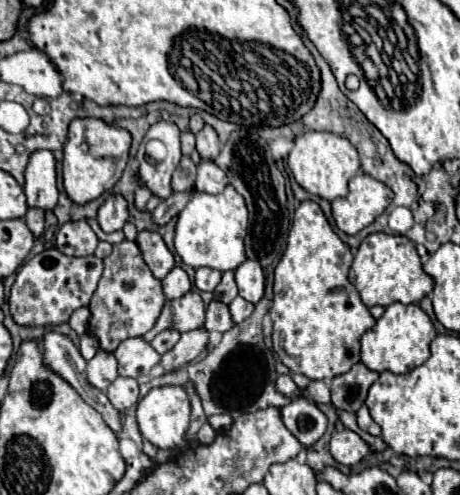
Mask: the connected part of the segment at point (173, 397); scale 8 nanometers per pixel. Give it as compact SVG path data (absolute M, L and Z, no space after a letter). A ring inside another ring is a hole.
M165 385L151 389L139 403L137 403L137 421L141 435L151 441L159 449L185 449L185 431L189 427L189 395L181 385Z

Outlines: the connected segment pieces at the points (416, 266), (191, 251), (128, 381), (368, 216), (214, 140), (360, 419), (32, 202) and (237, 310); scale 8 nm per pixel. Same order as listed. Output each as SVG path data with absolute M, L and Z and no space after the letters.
M371 233L367 235L355 255L355 261L349 271L349 281L359 291L363 303L367 307L391 303L419 303L433 291L433 279L423 271L421 259L415 251L415 245L405 235L387 235L387 233Z
M227 185L219 195L195 191L185 209L177 215L175 249L185 265L191 265L195 269L211 267L217 271L229 271L237 269L247 259L243 245L245 235L247 207L243 197L231 185Z
M117 377L107 389L107 397L109 397L111 405L123 413L125 409L129 409L131 405L137 403L139 385L133 377Z
M358 173L351 179L351 183L348 184L349 192L345 197L337 197L331 205L333 205L333 219L337 223L337 227L341 231L345 231L347 235L355 235L359 233L363 227L371 225L385 209L387 205L391 203L393 199L393 193L391 189L387 189L387 185L383 185L381 181L373 179L371 175L367 173Z
M205 125L197 133L197 151L203 159L215 159L219 155L221 141L219 141L219 137L211 125Z
M363 405L363 407L355 413L355 417L357 417L357 423L359 423L359 427L361 427L363 431L367 431L367 433L371 433L371 435L381 435L381 429L379 429L379 425L371 419L367 405Z
M39 149L31 153L29 165L25 169L25 195L29 207L41 207L49 211L57 205L59 191L53 151Z
M235 297L235 301L229 303L233 321L235 321L235 323L241 323L243 319L247 319L247 317L253 313L253 307L255 307L255 305L251 305L249 301L243 301L243 297Z

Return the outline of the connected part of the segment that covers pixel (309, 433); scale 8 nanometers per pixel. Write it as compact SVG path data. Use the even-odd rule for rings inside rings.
M297 397L289 405L285 405L281 409L281 417L287 429L295 431L295 437L305 447L311 447L317 439L321 439L327 429L325 413L305 397Z

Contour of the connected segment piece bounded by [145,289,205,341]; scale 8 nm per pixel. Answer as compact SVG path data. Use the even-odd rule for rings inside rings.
M191 289L191 293L185 293L179 299L169 299L165 301L165 307L161 311L159 321L155 327L145 335L147 341L152 341L153 337L163 331L163 329L177 329L181 333L203 327L205 321L205 305L197 289Z

